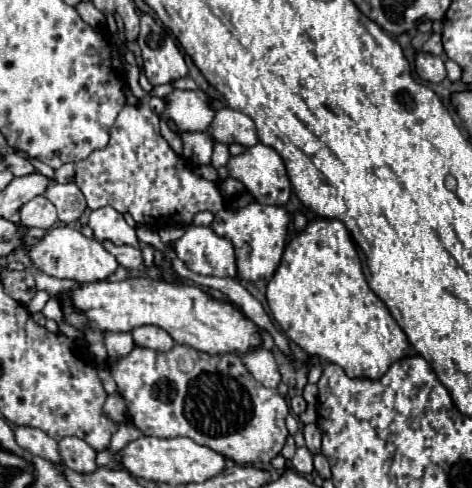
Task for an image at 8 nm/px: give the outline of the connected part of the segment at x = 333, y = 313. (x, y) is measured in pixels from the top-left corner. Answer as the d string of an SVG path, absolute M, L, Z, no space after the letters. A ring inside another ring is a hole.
M313 219L301 233L295 233L285 247L281 265L267 285L267 303L285 335L309 355L321 357L323 363L337 363L349 377L379 379L389 365L409 355L409 341L385 303L369 289L361 261L349 231L339 219Z

